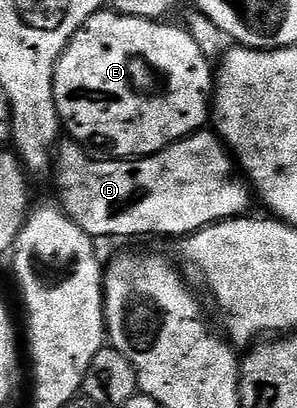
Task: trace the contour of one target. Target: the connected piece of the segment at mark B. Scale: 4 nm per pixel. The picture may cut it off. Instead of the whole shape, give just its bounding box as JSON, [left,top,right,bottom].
[54,129,250,237]

